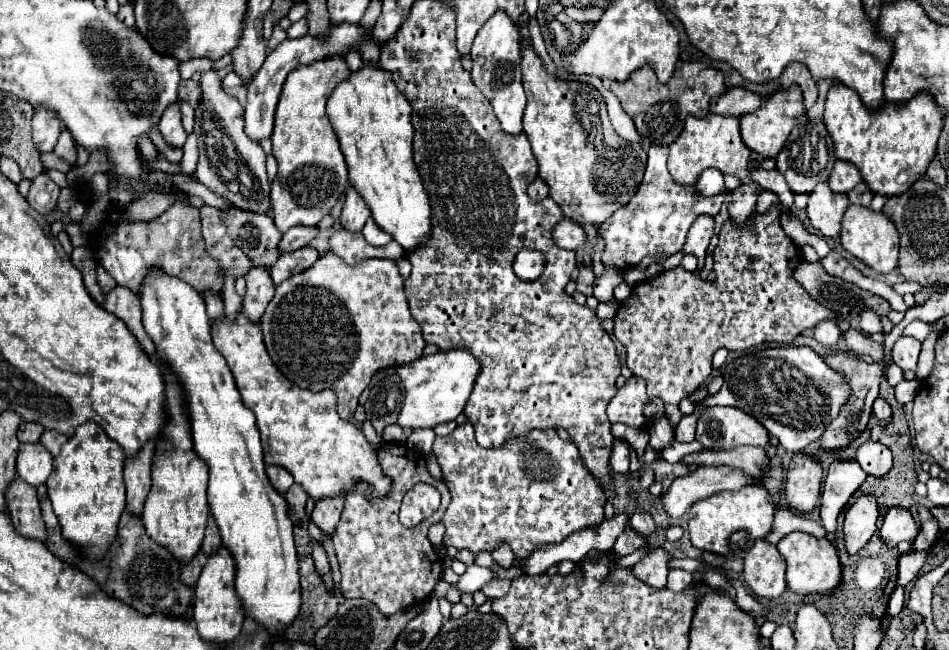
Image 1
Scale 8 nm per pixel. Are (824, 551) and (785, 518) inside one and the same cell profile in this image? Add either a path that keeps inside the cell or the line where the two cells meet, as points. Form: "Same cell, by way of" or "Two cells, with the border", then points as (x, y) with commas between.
Two cells, with the border (776, 544), (783, 537), (786, 537), (789, 533), (794, 533), (795, 531), (802, 531), (803, 533), (808, 533), (809, 535), (818, 538), (827, 537)

